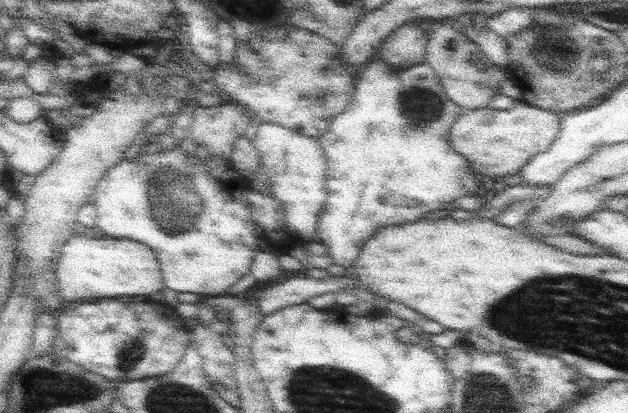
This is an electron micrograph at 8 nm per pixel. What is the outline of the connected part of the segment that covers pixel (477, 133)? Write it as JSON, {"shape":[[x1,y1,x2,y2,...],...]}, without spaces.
{"shape":[[517,102,515,106,507,110,494,109,491,105,475,110,464,109,459,120,455,121,449,132,451,146,462,154,472,166,472,169,480,175,503,178,519,174,520,170,534,157,545,152,561,130,562,118,556,112,537,108,526,102]]}

